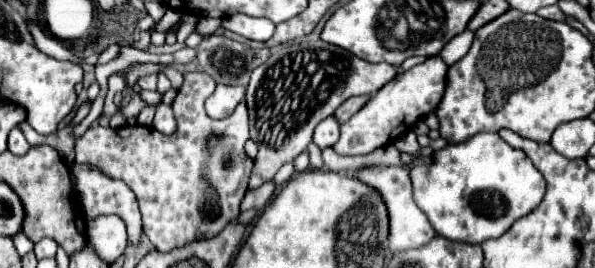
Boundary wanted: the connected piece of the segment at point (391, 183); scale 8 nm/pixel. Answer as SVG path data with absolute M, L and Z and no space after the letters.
M390 166L390 168L362 168L356 172L358 178L362 178L362 182L370 182L370 186L382 190L382 196L386 198L386 206L390 210L390 250L392 252L404 252L410 248L420 248L426 246L434 236L436 230L430 226L426 214L416 206L414 198L412 198L412 184L410 184L410 176L408 170L398 168L398 166Z

